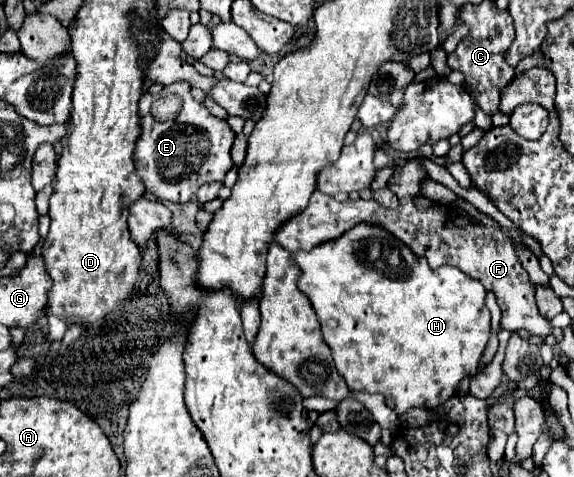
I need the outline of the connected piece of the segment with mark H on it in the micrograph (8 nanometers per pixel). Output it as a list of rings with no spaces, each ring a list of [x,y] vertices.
[[[359,222],[353,228],[349,228],[347,232],[343,232],[343,236],[323,242],[319,244],[319,248],[313,248],[309,252],[295,252],[293,254],[293,262],[297,264],[297,268],[301,270],[299,276],[299,290],[309,298],[311,306],[315,308],[317,320],[321,324],[321,334],[323,340],[327,342],[327,346],[331,348],[335,366],[339,370],[339,374],[343,376],[343,380],[347,382],[347,388],[353,392],[369,392],[369,394],[383,394],[387,400],[387,406],[393,408],[399,416],[403,412],[407,412],[413,406],[419,408],[435,408],[439,404],[443,404],[443,400],[447,400],[447,396],[453,396],[457,392],[457,384],[463,376],[471,374],[475,376],[481,368],[479,368],[479,358],[487,346],[489,340],[489,322],[491,322],[491,314],[485,306],[485,288],[479,280],[467,276],[465,272],[461,272],[455,266],[439,266],[439,268],[431,268],[427,264],[425,258],[415,256],[401,240],[397,240],[391,232],[387,232],[385,228],[381,228],[379,224],[371,224],[371,222]]]

